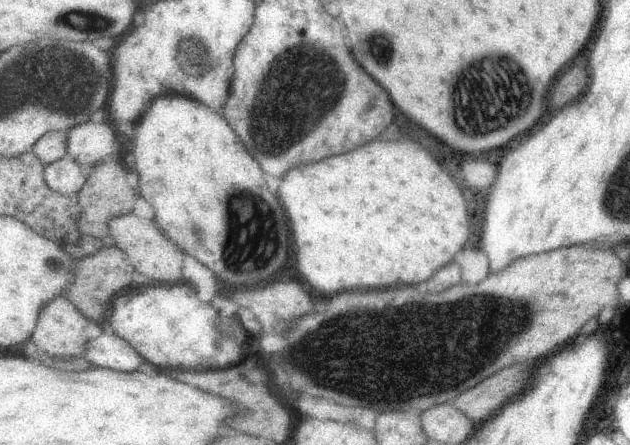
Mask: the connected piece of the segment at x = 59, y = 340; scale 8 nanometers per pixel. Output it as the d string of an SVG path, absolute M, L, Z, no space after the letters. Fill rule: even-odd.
M57 297L53 299L53 303L49 303L49 307L45 307L45 311L41 313L41 321L37 325L37 331L33 333L33 343L37 343L43 353L47 355L47 359L75 359L75 357L85 357L87 355L87 347L89 347L89 337L85 333L87 325L89 325L89 317L83 315L83 311L79 307L75 307L67 297Z

